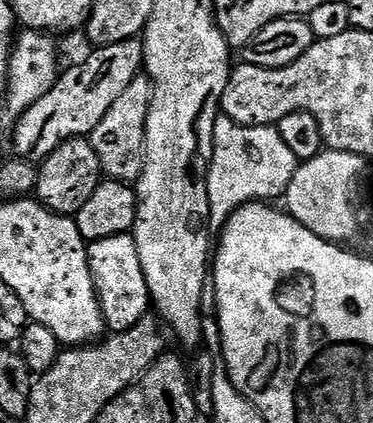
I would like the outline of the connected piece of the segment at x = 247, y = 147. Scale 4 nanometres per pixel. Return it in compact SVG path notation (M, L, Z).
M220 115L215 121L215 149L211 166L207 169L207 193L209 194L212 229L222 229L223 225L227 223L227 219L245 204L275 202L278 196L280 199L286 193L296 167L297 161L293 150L289 150L289 146L285 146L278 127L241 126L229 117Z

